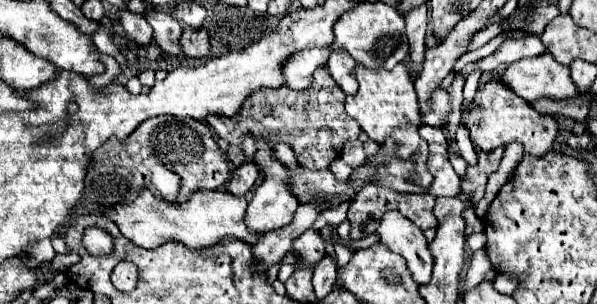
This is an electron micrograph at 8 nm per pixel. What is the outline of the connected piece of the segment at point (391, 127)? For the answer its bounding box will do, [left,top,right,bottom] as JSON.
[345,64,433,188]

